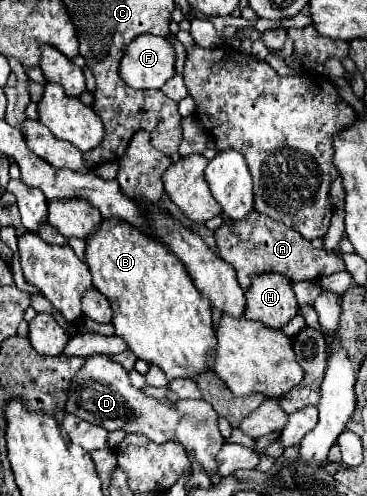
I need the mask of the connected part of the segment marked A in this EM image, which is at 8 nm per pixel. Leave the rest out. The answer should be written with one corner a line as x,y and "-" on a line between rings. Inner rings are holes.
258,211
248,213
244,219
224,221
214,231
214,237
216,237
216,245
218,245
218,255
234,267
242,289
250,287
250,279
254,275
266,273
266,271
282,273
290,281
302,281
302,279
312,281
322,275
332,275
332,273
344,271
344,261
338,255
312,247
310,241
304,241
300,237
300,233
296,233
294,229
290,229
286,225
280,225
280,221
272,221
270,217
260,215

